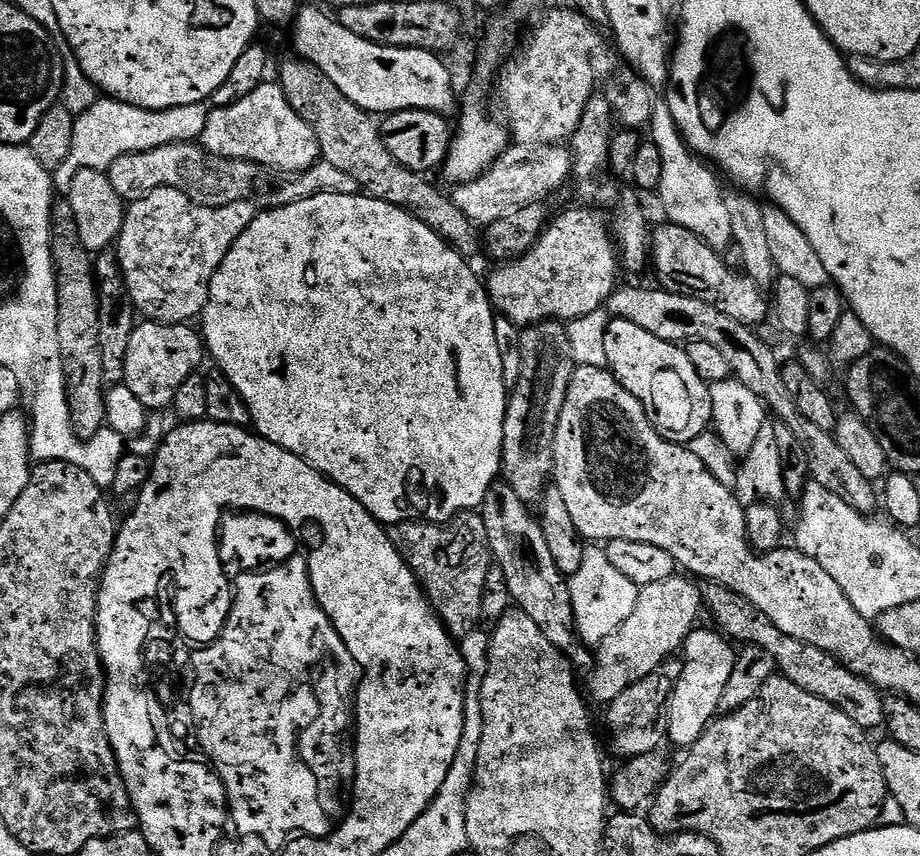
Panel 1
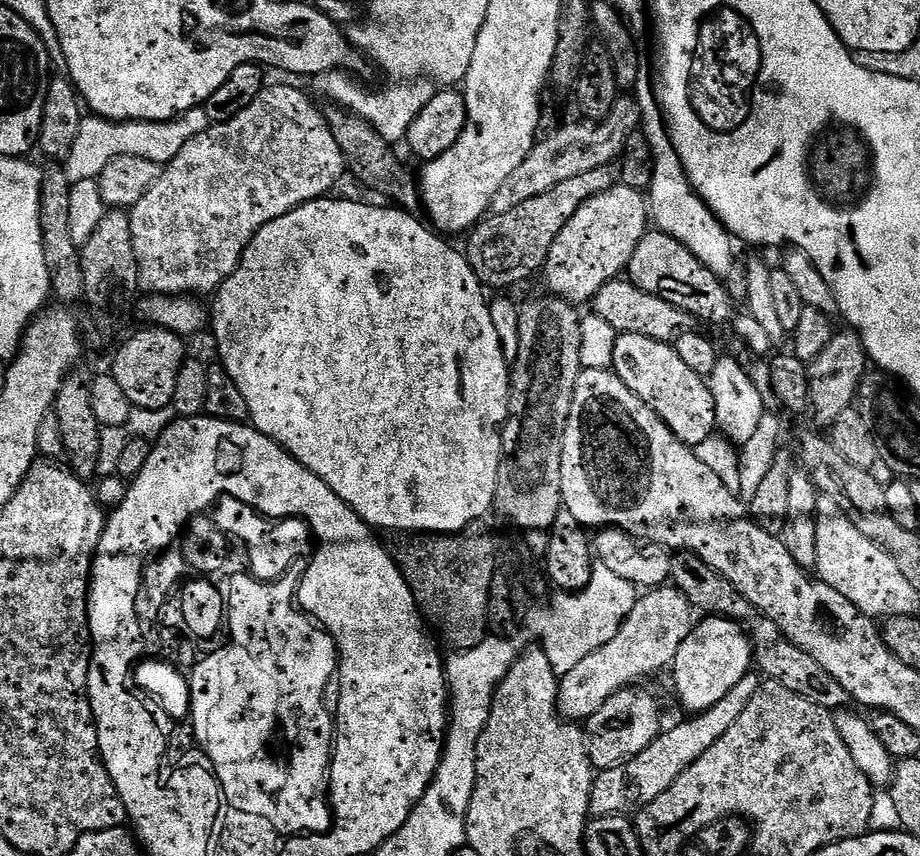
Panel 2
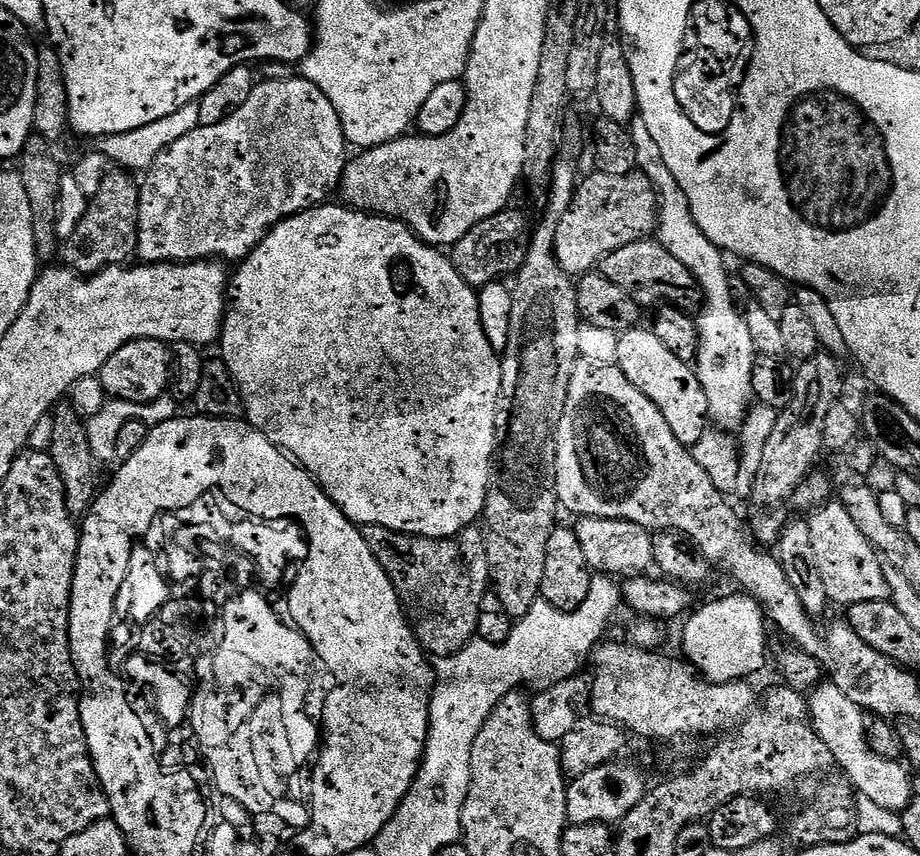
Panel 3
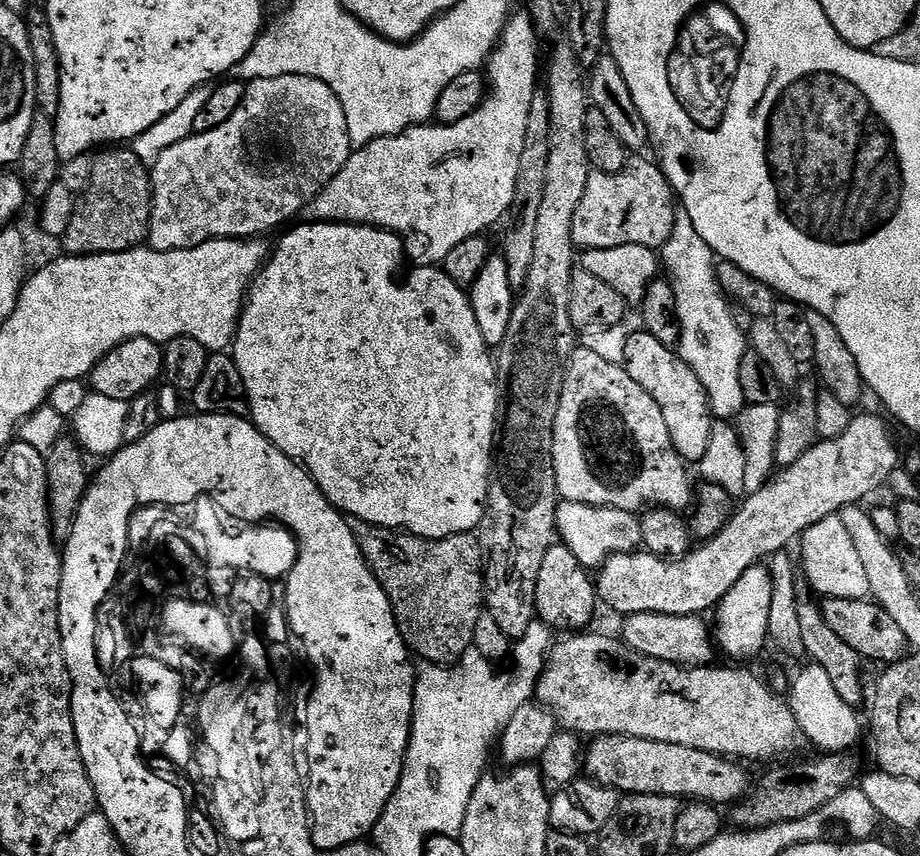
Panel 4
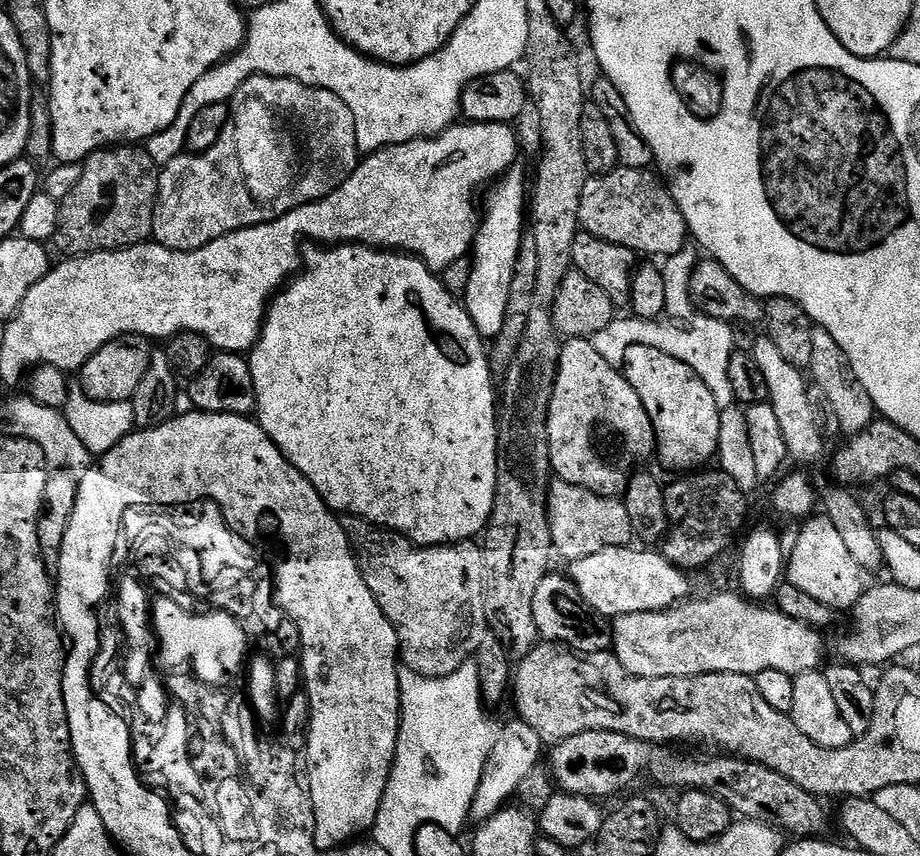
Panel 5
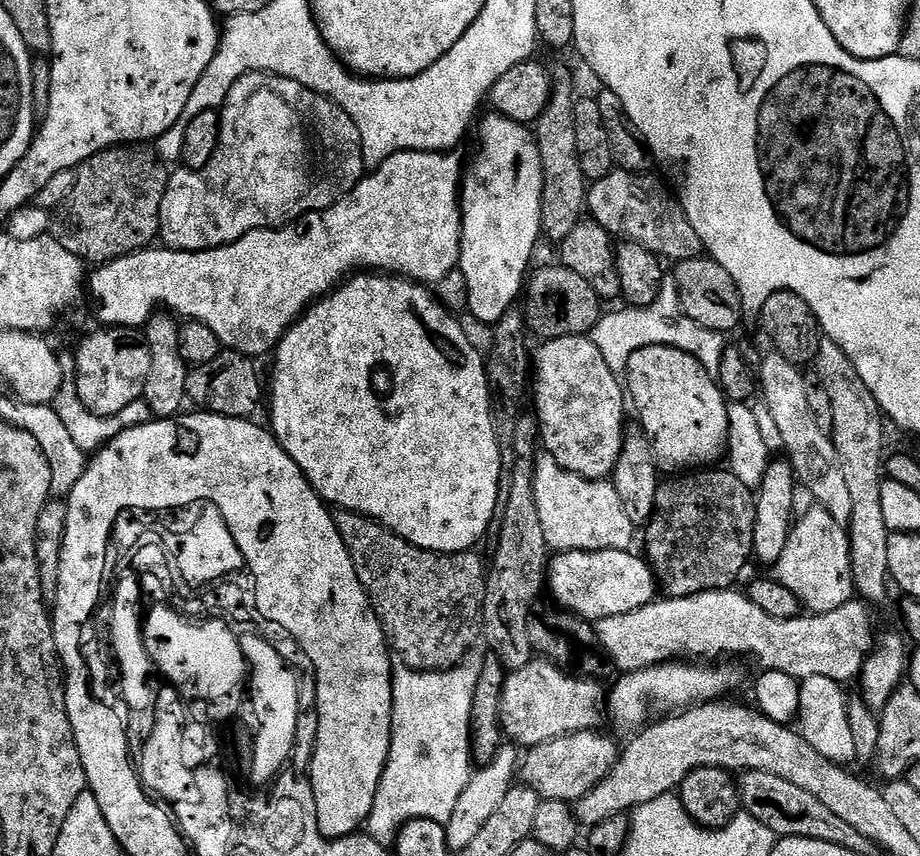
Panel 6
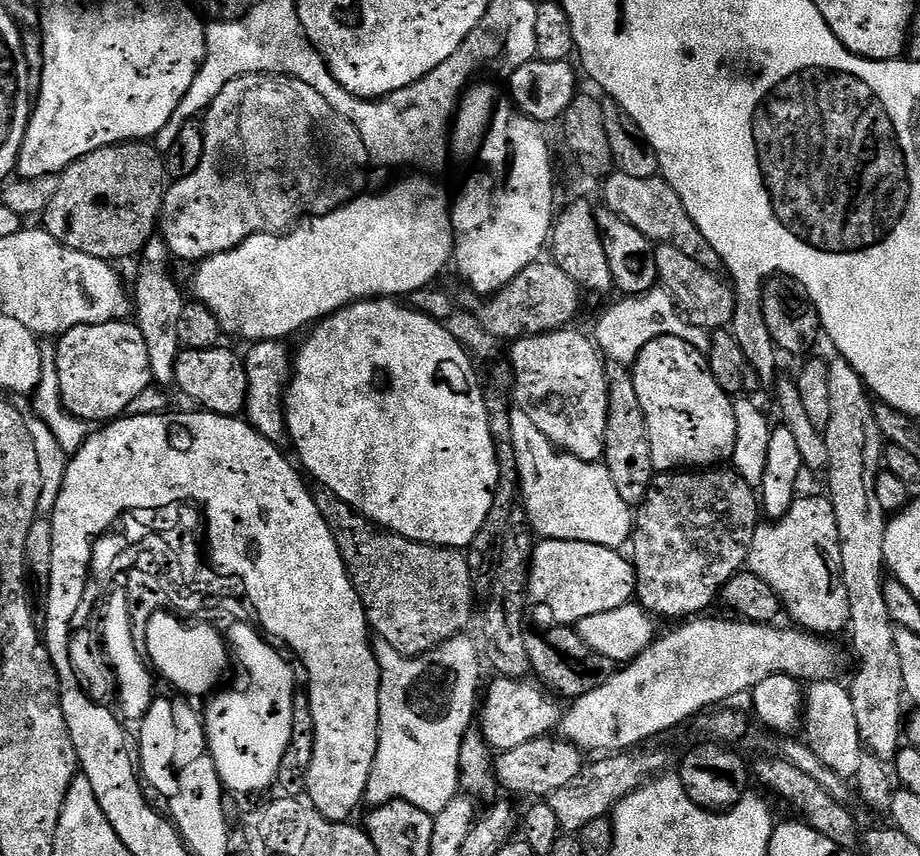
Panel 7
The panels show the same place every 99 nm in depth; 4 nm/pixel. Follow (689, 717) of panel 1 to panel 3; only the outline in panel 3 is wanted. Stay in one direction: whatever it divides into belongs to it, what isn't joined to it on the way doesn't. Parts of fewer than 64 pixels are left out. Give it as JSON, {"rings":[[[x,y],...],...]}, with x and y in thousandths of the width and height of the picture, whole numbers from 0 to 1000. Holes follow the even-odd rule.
{"rings":[[[803,695],[774,701],[771,706],[763,707],[757,716],[753,714],[742,725],[745,727],[742,765],[747,775],[773,799],[799,799],[812,796],[817,792],[813,790],[828,784],[830,775],[834,771],[836,775],[837,771],[837,762],[835,766],[837,734],[833,728],[830,713],[818,696]]]}

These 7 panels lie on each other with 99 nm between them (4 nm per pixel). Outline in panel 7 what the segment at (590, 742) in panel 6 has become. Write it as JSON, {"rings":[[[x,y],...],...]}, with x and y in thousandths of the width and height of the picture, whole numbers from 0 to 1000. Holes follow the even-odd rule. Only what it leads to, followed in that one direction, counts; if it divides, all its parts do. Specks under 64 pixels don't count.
{"rings":[[[599,859],[587,860],[576,867],[567,867],[567,871],[559,871],[559,876],[550,876],[538,884],[539,911],[549,925],[558,925],[561,930],[578,930],[574,932],[596,932],[600,926],[615,918],[627,915],[632,910],[630,901],[635,897],[632,875],[618,869],[616,863],[600,864]]]}

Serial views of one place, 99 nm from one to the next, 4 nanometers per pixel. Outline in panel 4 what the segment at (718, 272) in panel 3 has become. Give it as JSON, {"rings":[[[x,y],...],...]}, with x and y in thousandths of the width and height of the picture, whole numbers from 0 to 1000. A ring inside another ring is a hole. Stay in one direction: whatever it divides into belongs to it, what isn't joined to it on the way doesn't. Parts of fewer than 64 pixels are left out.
{"rings":[[[741,245],[736,246],[730,277],[720,291],[720,308],[737,353],[737,415],[763,446],[775,487],[783,493],[796,493],[811,474],[804,445],[807,423],[811,415],[811,388],[804,384],[803,376],[796,370],[792,347],[785,335],[780,313],[778,318],[779,304],[778,296],[765,282],[763,273],[754,269],[754,259],[750,259]]]}

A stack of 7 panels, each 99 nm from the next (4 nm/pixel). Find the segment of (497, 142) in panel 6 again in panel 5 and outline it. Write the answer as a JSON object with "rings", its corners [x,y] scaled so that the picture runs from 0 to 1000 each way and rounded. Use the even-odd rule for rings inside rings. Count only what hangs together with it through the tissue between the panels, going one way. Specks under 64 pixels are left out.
{"rings":[[[565,194],[553,196],[529,221],[529,224],[530,235],[527,238],[525,235],[524,251],[521,254],[517,268],[517,279],[514,280],[511,291],[512,318],[502,354],[511,367],[520,390],[526,394],[527,398],[534,400],[541,390],[546,390],[546,381],[550,376],[550,362],[554,357],[554,329],[559,329],[559,311],[563,306],[565,284],[570,282],[572,275],[572,227],[570,231],[568,199],[565,197]]]}

